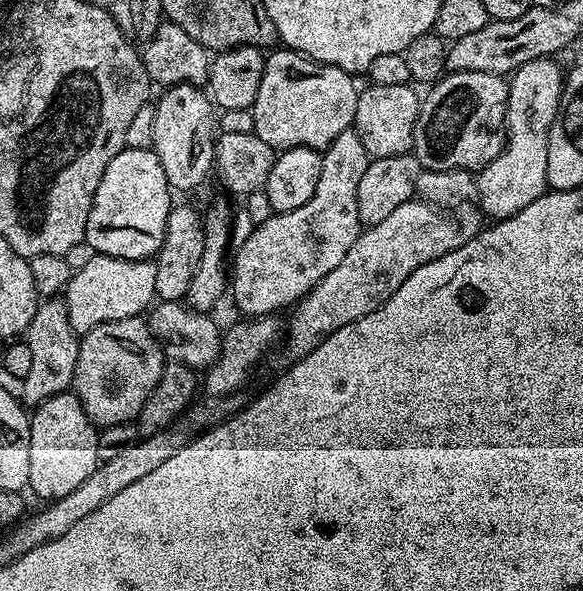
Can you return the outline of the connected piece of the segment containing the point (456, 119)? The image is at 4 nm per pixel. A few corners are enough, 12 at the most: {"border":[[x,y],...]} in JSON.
{"border":[[500,74],[426,90],[411,147],[433,171],[478,171],[507,141]]}

